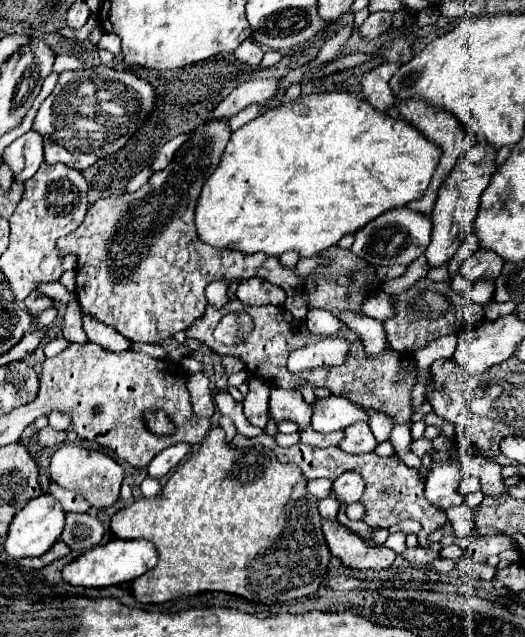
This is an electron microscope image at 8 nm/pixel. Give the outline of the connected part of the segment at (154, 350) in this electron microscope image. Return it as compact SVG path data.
M132 343L132 347L130 347L132 351L140 351L140 353L146 353L146 355L150 355L150 357L166 357L166 351L160 347L160 345L156 345L156 343Z

